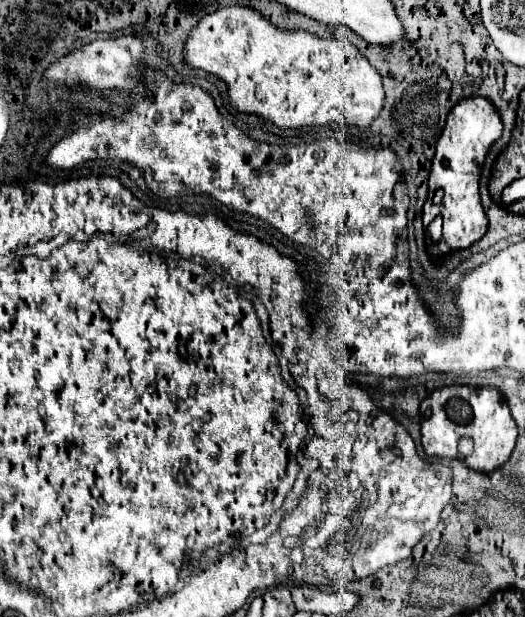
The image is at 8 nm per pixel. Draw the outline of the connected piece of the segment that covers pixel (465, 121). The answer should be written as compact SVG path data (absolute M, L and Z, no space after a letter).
M470 96L462 98L448 114L446 126L440 134L436 144L436 156L432 160L430 170L430 194L428 202L424 204L424 226L442 214L444 218L444 232L440 242L428 242L426 250L432 258L440 258L446 252L468 248L470 244L478 242L488 230L488 218L480 202L480 176L484 168L484 160L492 148L492 144L502 136L504 124L498 110L488 98Z

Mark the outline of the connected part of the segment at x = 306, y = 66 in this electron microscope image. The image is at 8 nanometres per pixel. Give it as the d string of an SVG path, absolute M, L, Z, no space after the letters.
M228 6L204 16L190 32L184 58L194 68L222 78L240 112L258 114L280 128L330 122L368 128L384 100L382 78L352 42L278 28L248 6Z

